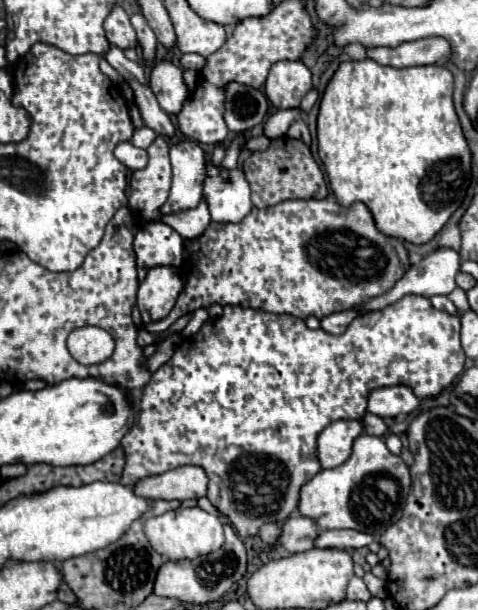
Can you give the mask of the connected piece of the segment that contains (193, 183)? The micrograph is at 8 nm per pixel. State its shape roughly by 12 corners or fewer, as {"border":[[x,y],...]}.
{"border":[[170,147],[172,185],[160,212],[196,208],[202,200],[204,150]]}

